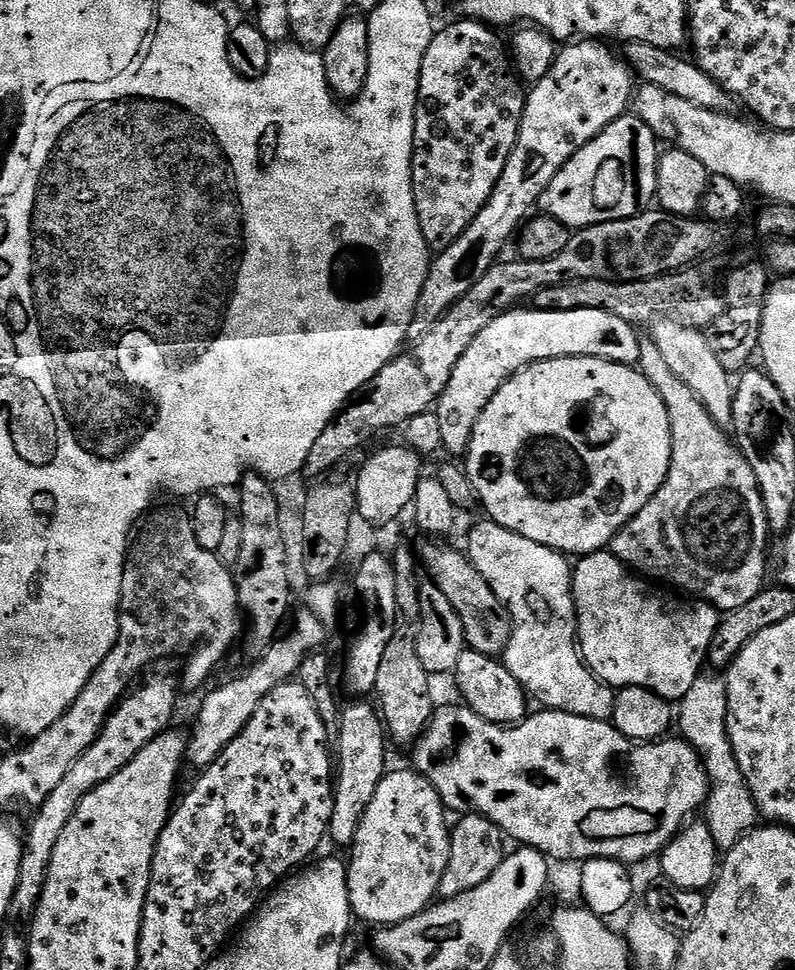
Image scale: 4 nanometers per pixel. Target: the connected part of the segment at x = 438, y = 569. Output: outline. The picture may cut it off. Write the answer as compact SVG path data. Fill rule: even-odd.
M428 542L420 550L423 565L434 574L433 583L450 599L455 612L462 620L465 645L474 652L487 656L499 657L512 637L512 616L508 607L491 590L480 571L472 564L467 555L460 549L454 550L446 546L438 546L436 542Z

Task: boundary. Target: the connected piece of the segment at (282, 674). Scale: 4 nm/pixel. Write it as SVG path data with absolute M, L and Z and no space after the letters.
M316 582L308 588L306 592L308 605L297 611L296 629L283 638L277 639L272 647L259 657L256 666L246 675L240 676L237 680L229 682L225 688L216 688L204 701L200 704L200 713L196 716L196 733L190 736L188 740L188 751L186 753L187 763L193 764L196 770L203 770L211 766L222 754L222 750L226 746L230 746L230 742L234 742L234 738L238 738L238 734L242 734L242 730L246 726L246 722L250 722L250 718L254 718L254 710L258 710L258 706L262 702L262 698L266 698L266 694L270 694L272 690L280 684L287 684L300 671L300 664L304 657L309 653L315 653L317 650L323 649L324 639L328 636L328 628L332 628L336 624L336 619L340 616L340 588L336 582Z

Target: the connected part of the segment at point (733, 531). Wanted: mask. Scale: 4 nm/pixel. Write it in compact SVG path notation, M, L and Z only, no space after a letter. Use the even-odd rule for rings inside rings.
M651 338L645 339L640 345L638 367L646 382L658 390L658 398L666 402L666 414L670 414L672 465L658 494L654 494L644 509L626 527L620 529L611 542L610 551L641 577L653 576L664 584L673 584L696 596L692 598L697 601L712 605L717 612L731 614L746 606L750 598L766 587L764 579L768 576L770 529L758 478L754 478L750 462L746 462L740 453L739 444L722 425L714 422L694 390L690 390L690 386L686 386L682 378L673 374L670 366L666 366L662 354L658 354L658 346L654 346Z

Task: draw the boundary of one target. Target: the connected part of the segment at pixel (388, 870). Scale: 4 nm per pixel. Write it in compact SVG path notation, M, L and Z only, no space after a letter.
M392 770L382 778L382 782L378 784L378 791L374 794L373 801L366 808L366 814L358 828L356 841L350 846L352 860L350 859L348 864L348 889L350 890L352 914L357 921L365 920L368 924L376 924L375 926L387 926L397 924L398 922L406 922L410 918L417 916L419 912L425 912L433 901L437 899L442 876L446 874L446 864L450 862L450 842L452 841L450 820L447 820L444 815L446 815L446 809L442 798L438 794L438 790L434 790L432 783L426 777L421 776L419 772L415 770L395 772L395 770Z

